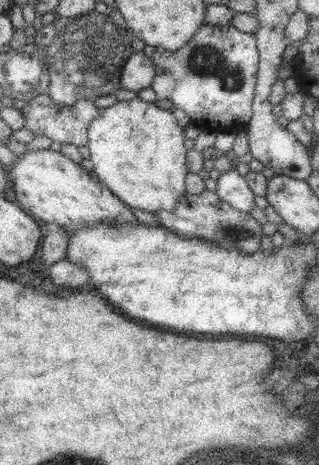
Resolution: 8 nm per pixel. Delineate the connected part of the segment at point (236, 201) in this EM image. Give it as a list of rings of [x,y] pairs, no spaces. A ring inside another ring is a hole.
[[[236,166],[222,173],[211,186],[218,197],[227,201],[234,209],[250,212],[256,207],[255,193],[250,189],[247,179],[236,170]]]

